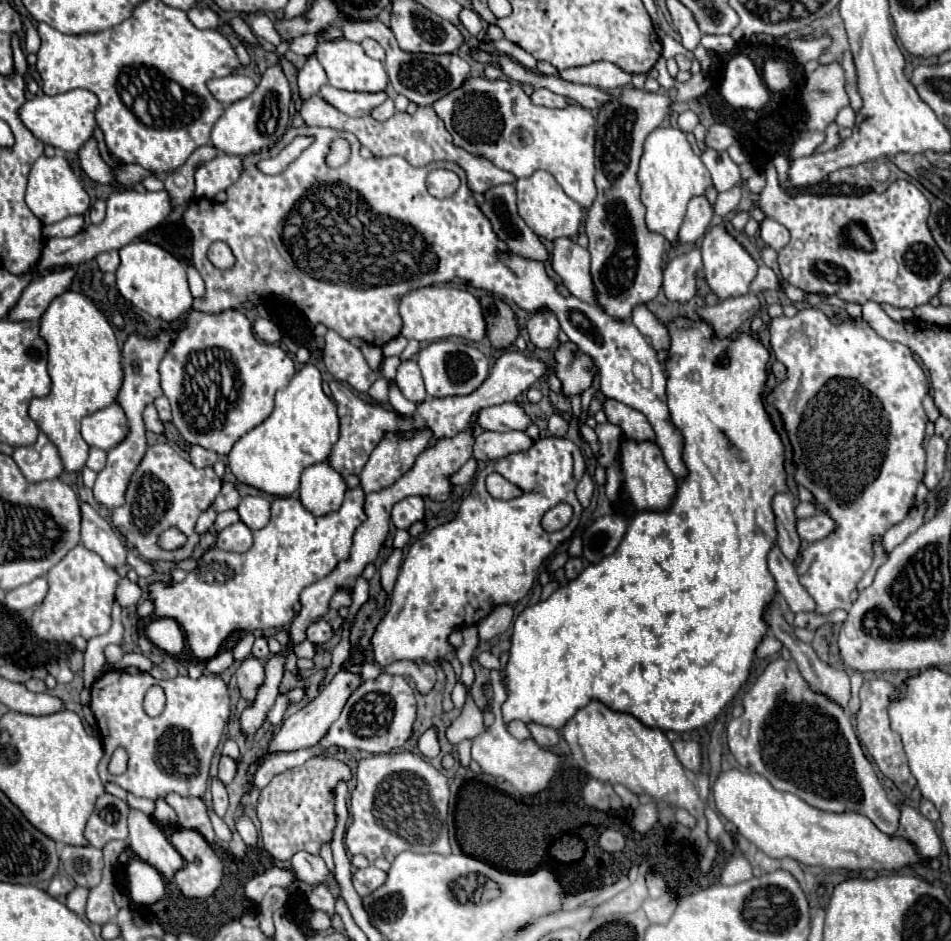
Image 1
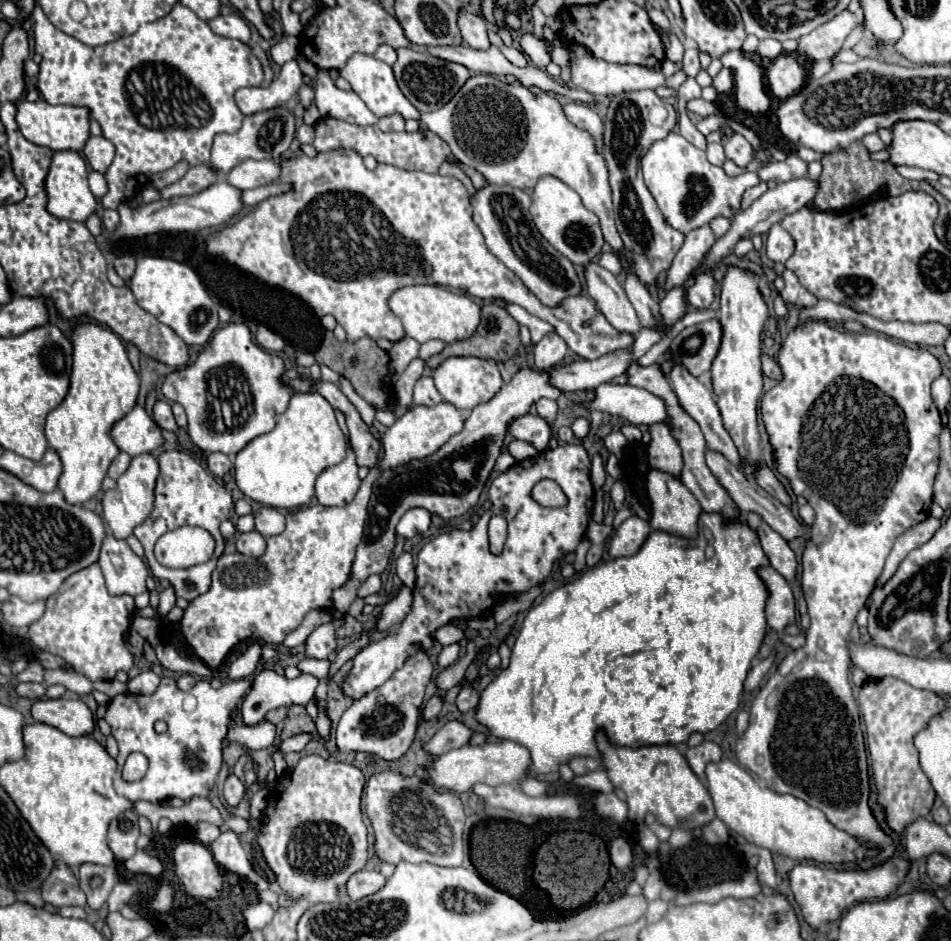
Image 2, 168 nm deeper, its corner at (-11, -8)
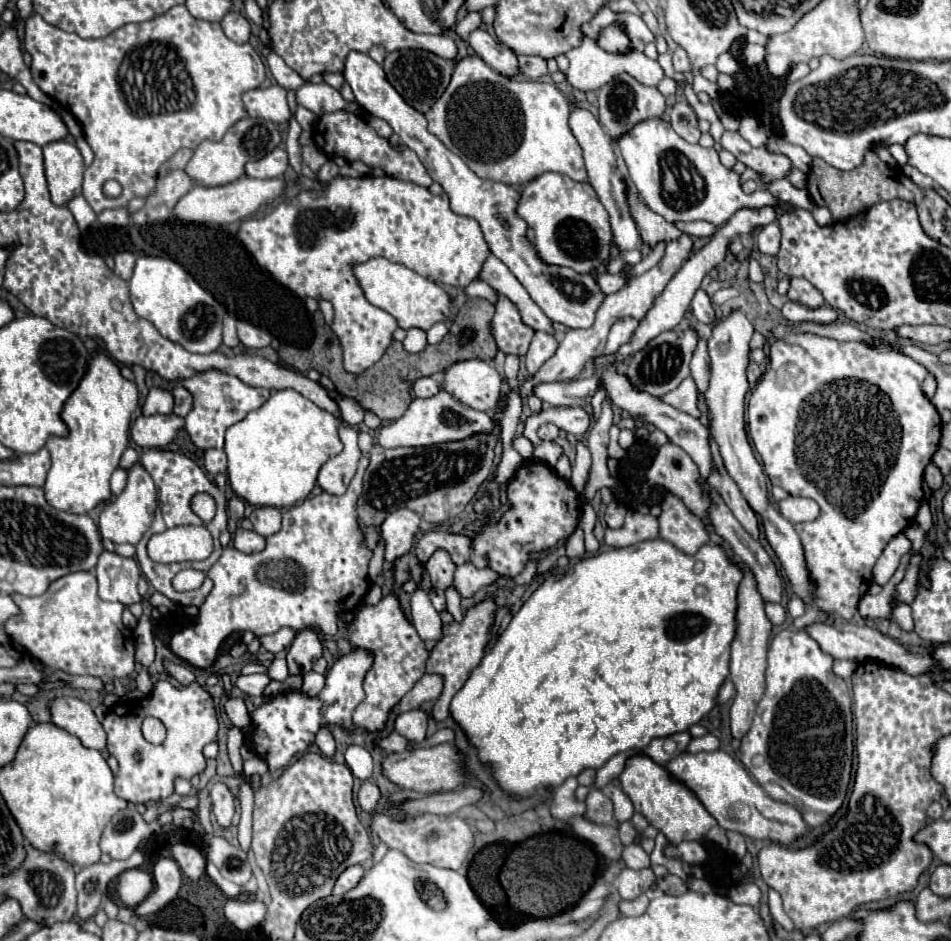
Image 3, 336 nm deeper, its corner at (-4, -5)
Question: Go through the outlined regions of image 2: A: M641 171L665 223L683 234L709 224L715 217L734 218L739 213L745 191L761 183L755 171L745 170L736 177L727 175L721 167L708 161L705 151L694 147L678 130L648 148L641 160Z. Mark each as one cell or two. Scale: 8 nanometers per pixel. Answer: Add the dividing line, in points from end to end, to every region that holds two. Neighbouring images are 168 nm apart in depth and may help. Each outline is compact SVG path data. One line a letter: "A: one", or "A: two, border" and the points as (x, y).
A: one

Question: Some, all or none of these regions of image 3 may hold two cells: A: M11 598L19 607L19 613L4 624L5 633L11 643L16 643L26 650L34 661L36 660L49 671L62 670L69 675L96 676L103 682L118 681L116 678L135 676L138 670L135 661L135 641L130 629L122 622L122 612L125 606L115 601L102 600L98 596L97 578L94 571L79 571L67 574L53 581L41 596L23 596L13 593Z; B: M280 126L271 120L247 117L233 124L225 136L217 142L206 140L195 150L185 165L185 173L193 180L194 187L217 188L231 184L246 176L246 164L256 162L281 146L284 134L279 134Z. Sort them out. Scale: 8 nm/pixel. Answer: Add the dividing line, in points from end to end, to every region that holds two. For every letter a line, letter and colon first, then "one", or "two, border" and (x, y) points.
A: one
B: one

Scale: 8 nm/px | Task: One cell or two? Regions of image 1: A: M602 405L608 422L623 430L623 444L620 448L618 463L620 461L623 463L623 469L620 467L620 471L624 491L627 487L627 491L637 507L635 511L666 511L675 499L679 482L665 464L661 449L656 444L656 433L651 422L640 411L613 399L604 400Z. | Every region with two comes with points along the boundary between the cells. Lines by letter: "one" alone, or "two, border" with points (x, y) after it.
A: two, border (623, 439), (632, 439), (637, 442), (649, 440), (655, 443)

